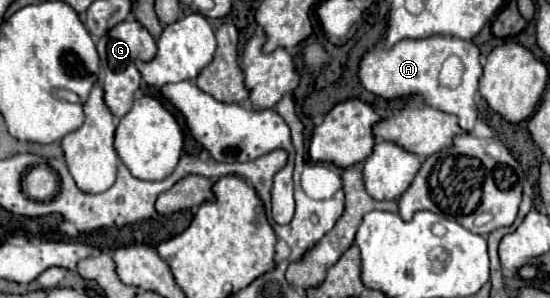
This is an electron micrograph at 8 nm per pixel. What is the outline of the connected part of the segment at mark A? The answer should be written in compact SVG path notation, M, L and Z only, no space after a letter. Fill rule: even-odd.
M432 35L426 39L404 39L396 43L394 47L372 47L364 53L360 61L360 83L364 89L372 91L378 97L394 99L402 95L420 95L426 105L440 109L444 113L456 115L460 121L460 127L466 131L472 131L478 109L476 109L476 93L478 93L478 79L482 75L480 65L480 49L470 39L460 37L446 37L446 35ZM448 55L458 55L464 61L464 75L456 89L442 89L438 83L438 73L442 67L442 61Z

